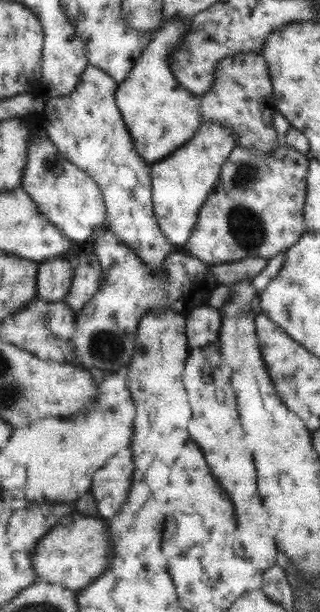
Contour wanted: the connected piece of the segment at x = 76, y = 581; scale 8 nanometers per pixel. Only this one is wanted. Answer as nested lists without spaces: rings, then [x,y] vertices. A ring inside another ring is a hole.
[[[69,514],[54,524],[53,528],[49,529],[49,534],[45,533],[45,538],[36,544],[31,553],[31,566],[38,580],[79,592],[109,569],[111,552],[109,532],[103,520]]]

